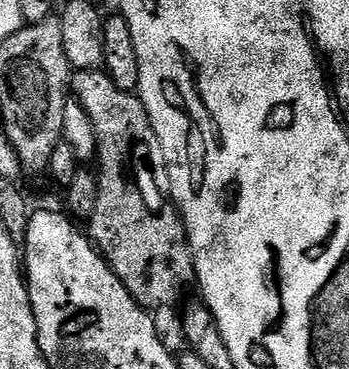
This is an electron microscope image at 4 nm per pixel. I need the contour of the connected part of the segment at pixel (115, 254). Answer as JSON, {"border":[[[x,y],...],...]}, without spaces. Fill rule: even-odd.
{"border":[[[104,171],[106,175],[96,175],[98,194],[92,215],[88,219],[90,225],[89,240],[95,249],[102,254],[102,258],[110,264],[110,269],[124,283],[124,287],[132,295],[137,305],[141,305],[147,311],[154,309],[166,309],[169,305],[177,306],[183,300],[182,292],[186,284],[195,280],[194,256],[190,253],[190,247],[186,243],[186,227],[182,224],[182,214],[174,207],[142,207],[142,199],[146,197],[144,191],[138,195],[138,191],[128,191],[128,187],[122,187],[122,201],[128,203],[130,209],[114,209],[112,207],[112,171]]]}

